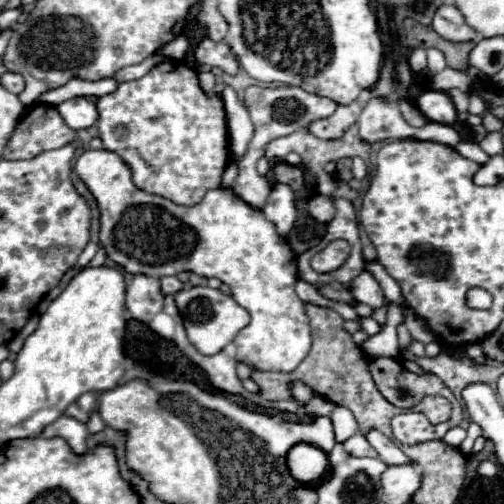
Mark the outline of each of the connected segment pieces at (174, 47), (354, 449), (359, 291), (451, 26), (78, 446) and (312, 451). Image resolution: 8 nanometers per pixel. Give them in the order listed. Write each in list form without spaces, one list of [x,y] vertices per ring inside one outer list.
[[[181,33],[181,35],[177,35],[177,39],[165,43],[165,47],[161,47],[157,53],[169,55],[169,59],[179,61],[179,59],[185,59],[187,51],[189,51],[189,37],[187,37],[187,33]]]
[[[353,435],[351,439],[347,439],[345,443],[343,443],[343,447],[345,447],[345,451],[349,453],[349,455],[357,455],[357,457],[377,457],[377,451],[369,445],[369,441],[363,437],[363,435]]]
[[[363,271],[357,279],[353,279],[353,295],[359,303],[365,303],[373,309],[379,309],[385,303],[383,289],[369,271]]]
[[[443,5],[437,9],[433,25],[431,25],[443,39],[449,39],[453,43],[457,41],[477,41],[479,35],[465,23],[465,17],[461,11],[453,5]]]
[[[65,415],[47,427],[43,437],[63,437],[75,455],[83,455],[87,451],[87,425]]]
[[[297,443],[289,451],[287,465],[289,465],[291,475],[297,481],[311,483],[311,485],[317,485],[317,481],[321,481],[329,469],[327,455],[321,449],[307,443]]]

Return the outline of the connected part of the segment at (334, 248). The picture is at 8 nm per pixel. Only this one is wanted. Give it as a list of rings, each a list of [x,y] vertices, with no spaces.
[[[343,239],[339,241],[333,241],[329,243],[321,253],[317,253],[313,259],[311,259],[311,267],[317,271],[317,273],[331,273],[331,271],[337,271],[349,257],[349,243],[345,243]]]

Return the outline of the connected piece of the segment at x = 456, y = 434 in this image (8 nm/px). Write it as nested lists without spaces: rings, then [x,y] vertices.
[[[453,427],[447,431],[447,435],[443,437],[445,443],[449,443],[451,447],[459,447],[466,437],[466,431],[461,427]]]

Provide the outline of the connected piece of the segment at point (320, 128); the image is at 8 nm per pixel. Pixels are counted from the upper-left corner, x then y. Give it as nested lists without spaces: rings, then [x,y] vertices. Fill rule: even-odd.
[[[365,89],[353,103],[349,105],[339,105],[337,111],[325,119],[317,119],[313,123],[309,123],[307,131],[319,139],[335,139],[341,137],[361,115],[365,103],[369,103],[371,99],[371,91]]]

